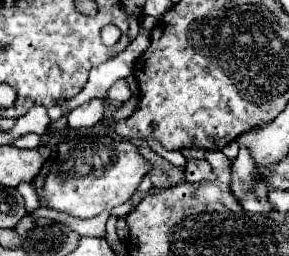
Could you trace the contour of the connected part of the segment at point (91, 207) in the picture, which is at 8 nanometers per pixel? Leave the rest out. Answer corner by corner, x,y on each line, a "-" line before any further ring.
113,132
103,136
65,138
57,146
57,158
51,164
49,176
45,180
43,200
57,212
75,218
93,218
127,202
147,170
149,164
141,154
137,154
137,146
129,140
115,142

